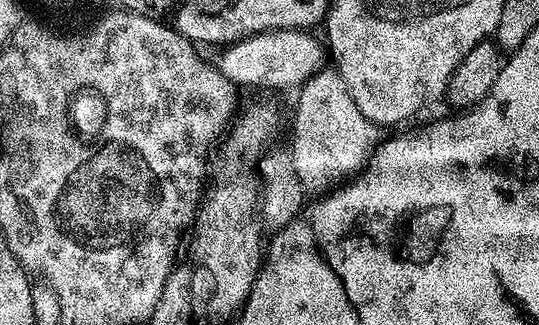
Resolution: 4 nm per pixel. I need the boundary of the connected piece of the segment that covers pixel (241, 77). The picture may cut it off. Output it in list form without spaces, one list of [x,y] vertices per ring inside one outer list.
[[[290,28],[276,32],[257,32],[228,43],[219,56],[217,69],[229,82],[247,88],[298,89],[325,64],[325,48],[307,30]]]

